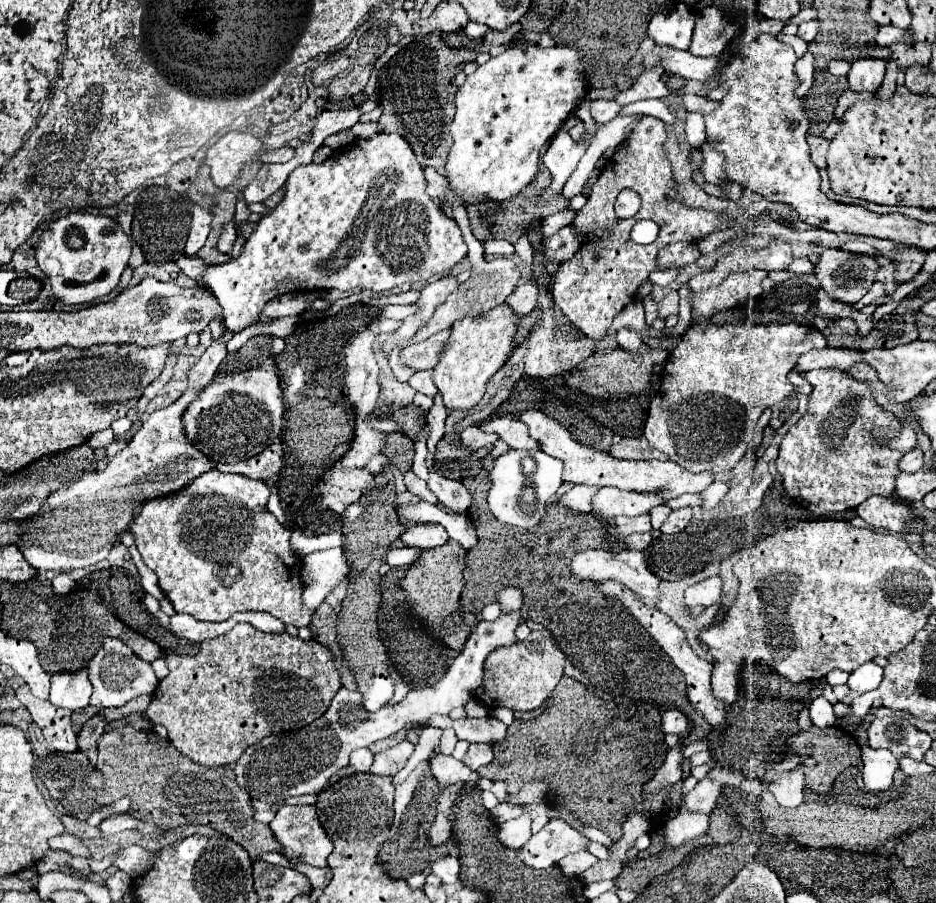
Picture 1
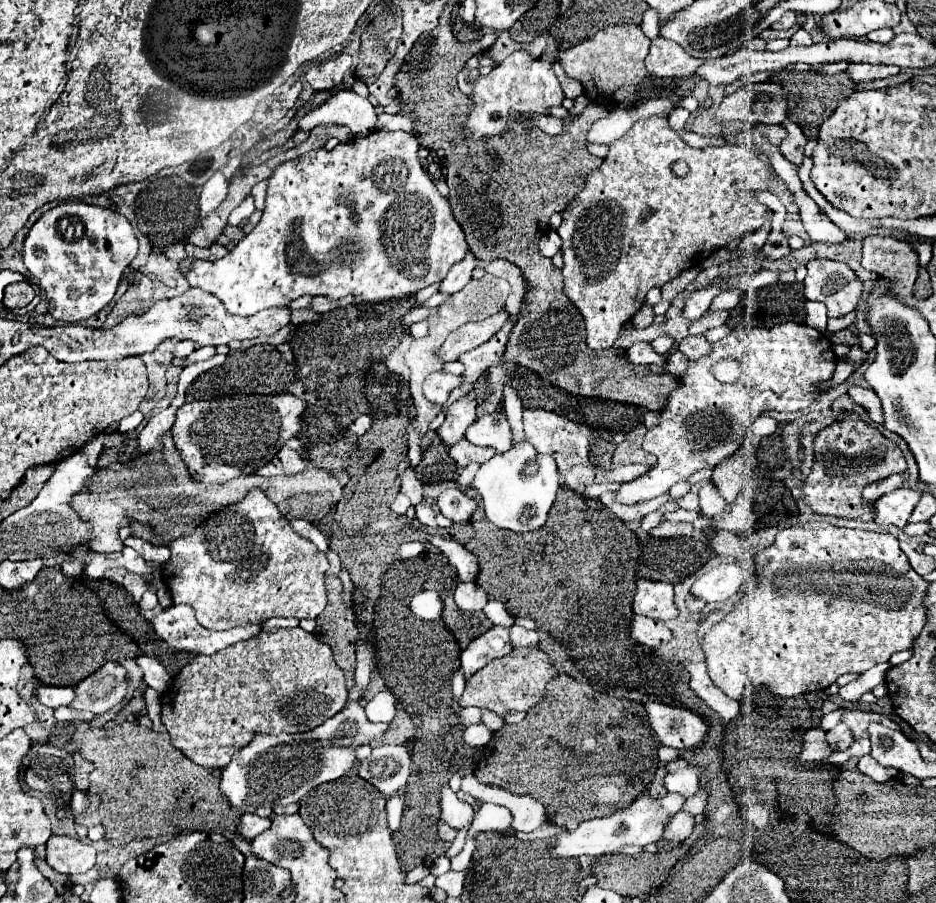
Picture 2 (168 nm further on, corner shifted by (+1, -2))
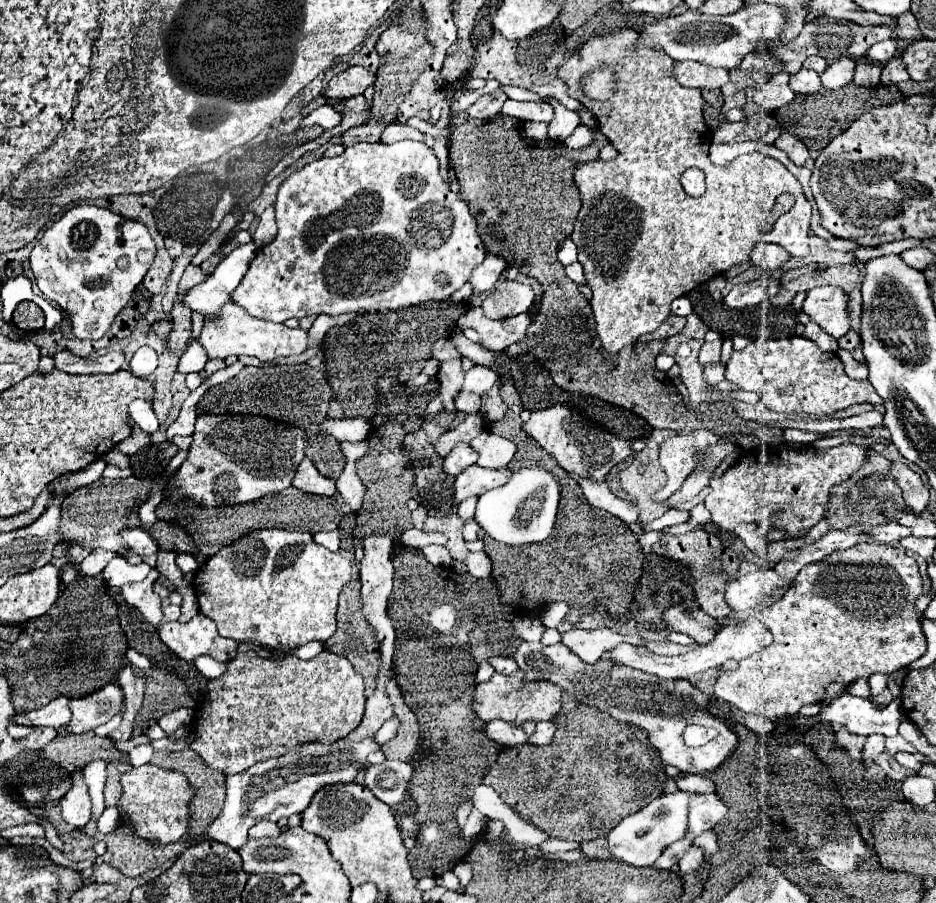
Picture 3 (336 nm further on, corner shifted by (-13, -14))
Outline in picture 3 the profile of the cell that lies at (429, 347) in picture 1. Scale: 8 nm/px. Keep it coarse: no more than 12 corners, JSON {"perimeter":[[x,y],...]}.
{"perimeter":[[472,307],[458,319],[482,347],[504,351],[524,337],[530,315],[494,321]]}

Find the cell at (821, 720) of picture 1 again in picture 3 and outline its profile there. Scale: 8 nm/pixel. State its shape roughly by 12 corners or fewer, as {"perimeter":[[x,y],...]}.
{"perimeter":[[846,693],[818,713],[856,735],[898,735],[901,700],[876,709],[870,699]]}

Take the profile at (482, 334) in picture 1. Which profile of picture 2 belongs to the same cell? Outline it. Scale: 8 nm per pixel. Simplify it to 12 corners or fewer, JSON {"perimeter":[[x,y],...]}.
{"perimeter":[[472,393],[448,407],[438,429],[440,439],[452,447],[476,419]]}

